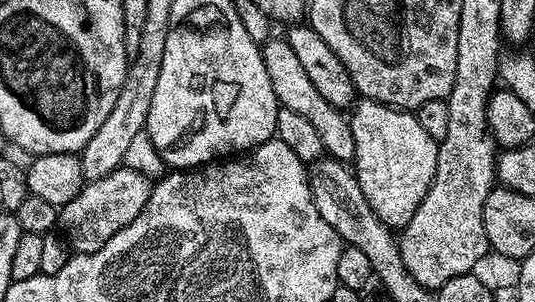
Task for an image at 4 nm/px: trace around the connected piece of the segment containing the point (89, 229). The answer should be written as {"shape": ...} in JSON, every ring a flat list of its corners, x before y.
{"shape":[[125,164,108,172,108,176,87,181,82,191,72,196,72,200,68,200,68,204,61,206,58,212,60,230,69,242,71,251,91,254,104,248,104,244,108,244,108,240,112,240,120,228,128,228,128,224,140,216,144,204,148,204,151,189,151,179]]}

